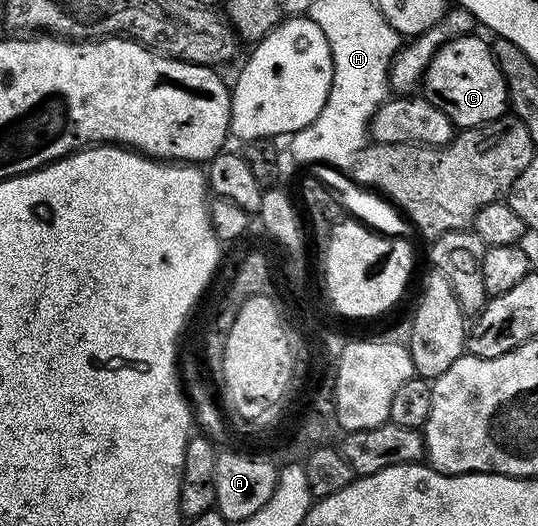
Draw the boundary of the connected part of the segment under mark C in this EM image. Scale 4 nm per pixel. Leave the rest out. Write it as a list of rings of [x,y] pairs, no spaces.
[[[477,33],[447,41],[435,57],[431,57],[425,70],[423,95],[431,101],[431,105],[435,105],[435,109],[443,109],[457,129],[490,123],[510,110],[509,90],[493,56],[490,40],[480,39]]]

